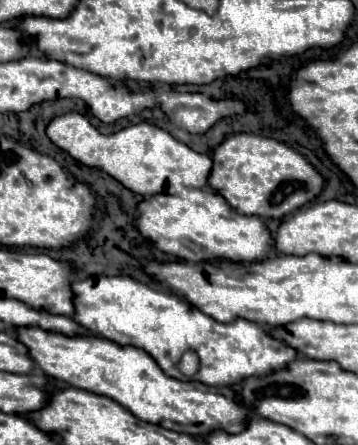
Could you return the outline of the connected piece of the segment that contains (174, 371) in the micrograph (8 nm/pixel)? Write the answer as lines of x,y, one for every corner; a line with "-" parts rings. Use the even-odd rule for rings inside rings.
88,277
88,279
82,279
82,281
74,281
74,283
72,283
72,289
74,289
74,295
76,295
76,297
74,297
74,307
76,307
74,321
76,321
76,323
80,323
88,333
106,337
106,339
110,339
110,341
114,341
114,343
118,343
118,345
134,345
134,347
144,349
148,355
154,357
154,361
162,367
162,371
164,371
166,375
174,377
174,379
190,379
190,377
184,377
184,375
178,371
178,361
180,361
180,357
182,357
188,349
194,349
194,351
198,353
198,357
200,357
200,371
194,375
194,381
200,381
200,383
204,383
204,385
216,385
216,387
218,387
218,385
238,385
238,383
242,383
246,377
264,377
264,375
270,375
270,373
274,373
274,369
286,369
286,365
290,365
290,361
294,361
294,357
298,357
298,351
296,351
296,349
292,349
292,347
286,345
284,341
272,337
268,329
264,329
262,325
258,325
258,323
254,323
254,321
234,319
234,323
220,323
220,321
216,321
216,319
204,315
198,307
190,305
190,303
188,303
186,299
182,299
180,295
170,293
170,291
152,289
152,287
140,283
140,281
132,279
132,277

